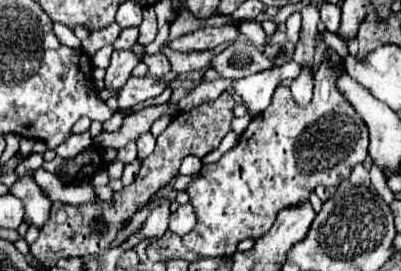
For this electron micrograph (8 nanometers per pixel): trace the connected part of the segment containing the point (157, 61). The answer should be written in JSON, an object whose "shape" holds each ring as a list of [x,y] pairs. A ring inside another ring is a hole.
{"shape":[[[146,54],[142,60],[148,64],[150,74],[156,76],[156,78],[166,76],[166,74],[170,72],[170,62],[168,62],[168,58],[166,58],[164,54],[154,54],[154,56],[148,56],[148,54]]]}

